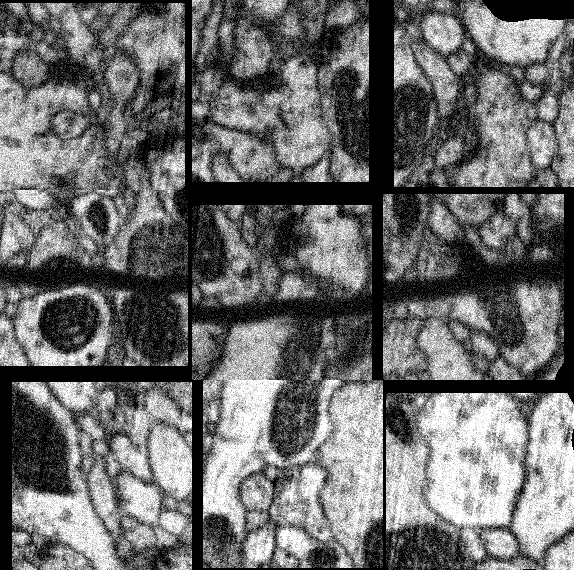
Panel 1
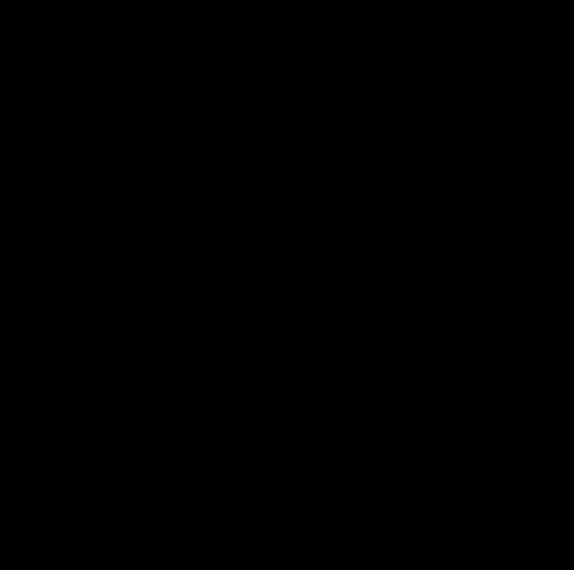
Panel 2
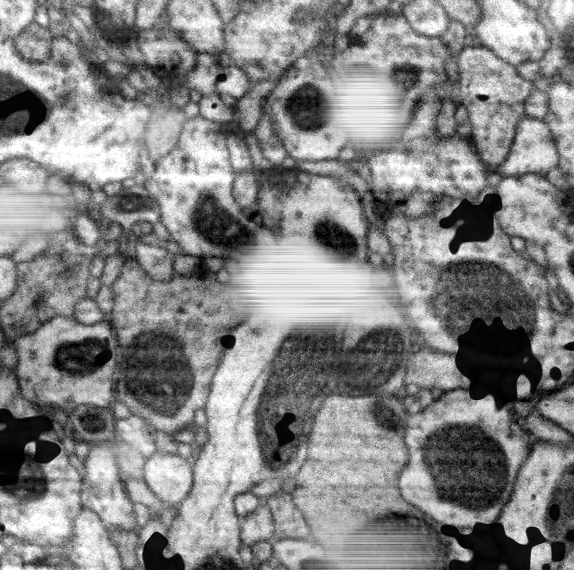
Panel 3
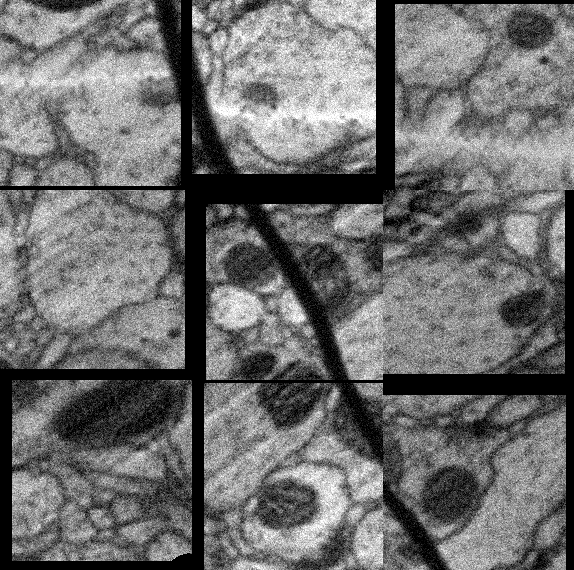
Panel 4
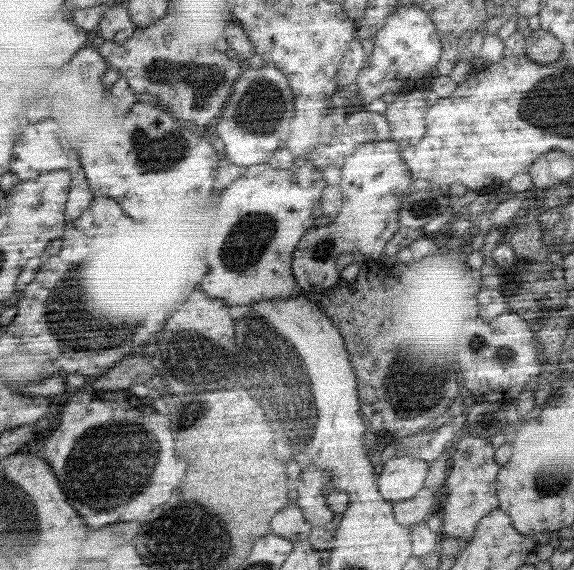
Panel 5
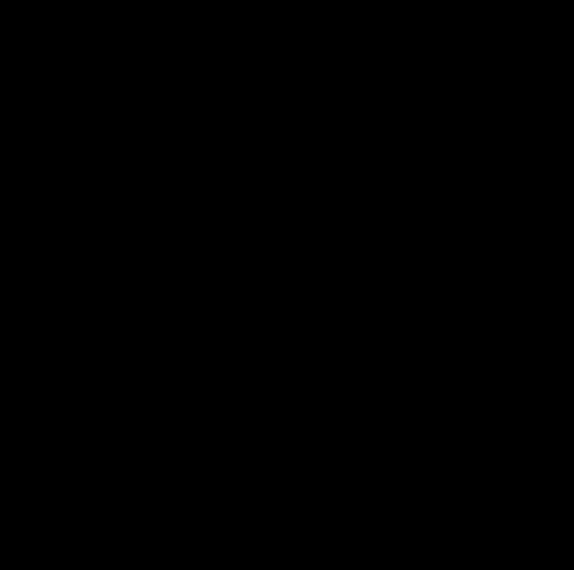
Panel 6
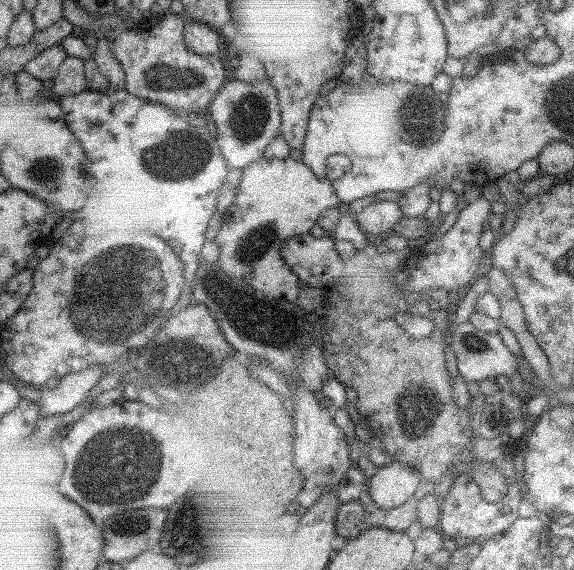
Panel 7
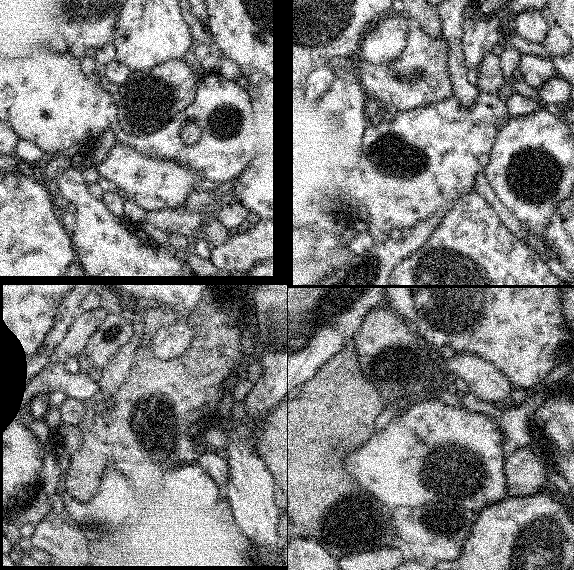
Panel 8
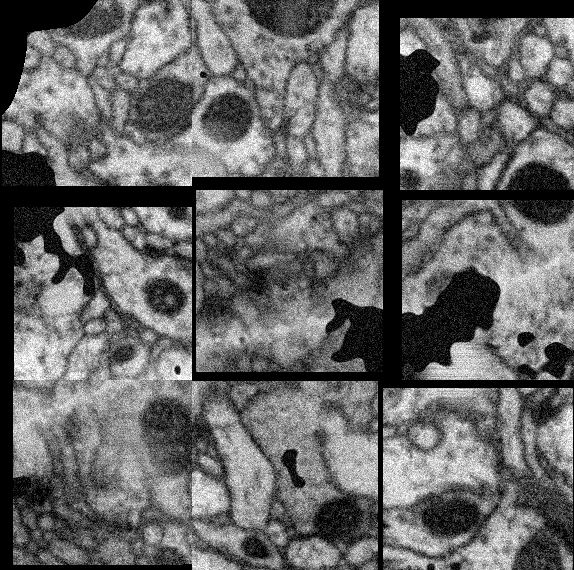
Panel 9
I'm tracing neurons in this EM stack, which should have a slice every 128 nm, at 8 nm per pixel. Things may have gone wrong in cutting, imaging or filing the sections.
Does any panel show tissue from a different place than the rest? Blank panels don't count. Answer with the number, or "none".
4

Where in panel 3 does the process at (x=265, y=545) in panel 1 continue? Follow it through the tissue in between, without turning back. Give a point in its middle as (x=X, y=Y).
(x=259, y=527)

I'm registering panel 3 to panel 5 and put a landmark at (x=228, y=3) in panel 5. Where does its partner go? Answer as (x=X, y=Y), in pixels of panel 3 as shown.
(x=345, y=3)

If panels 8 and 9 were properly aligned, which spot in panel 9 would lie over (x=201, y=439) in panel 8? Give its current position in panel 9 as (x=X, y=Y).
(x=201, y=442)

